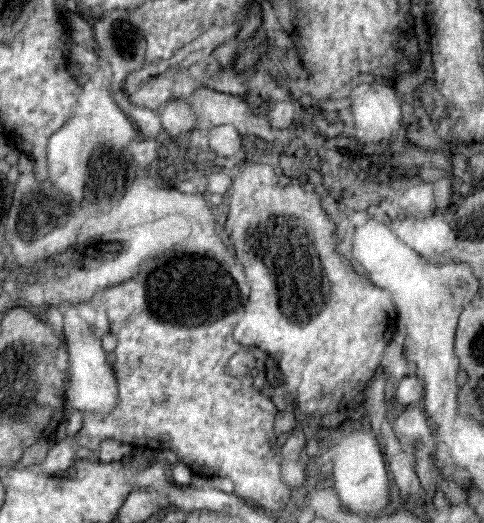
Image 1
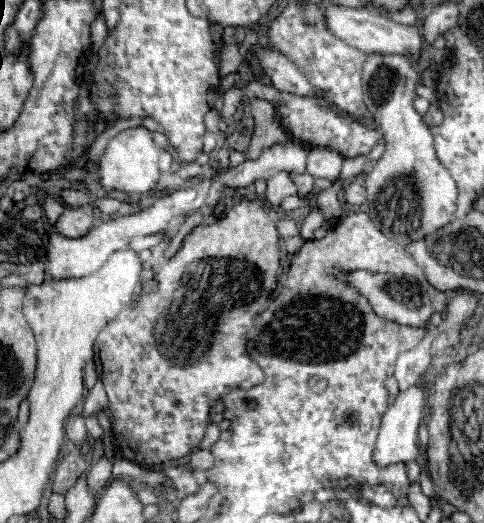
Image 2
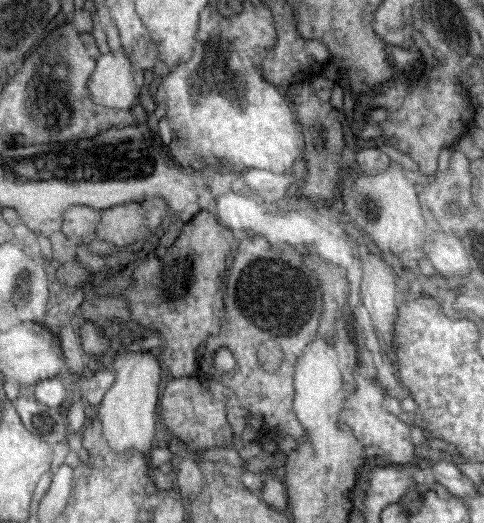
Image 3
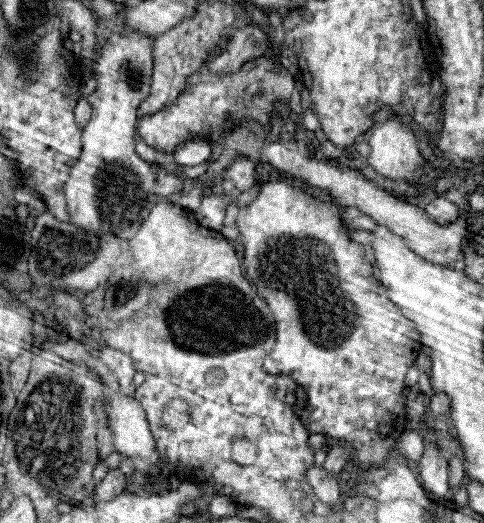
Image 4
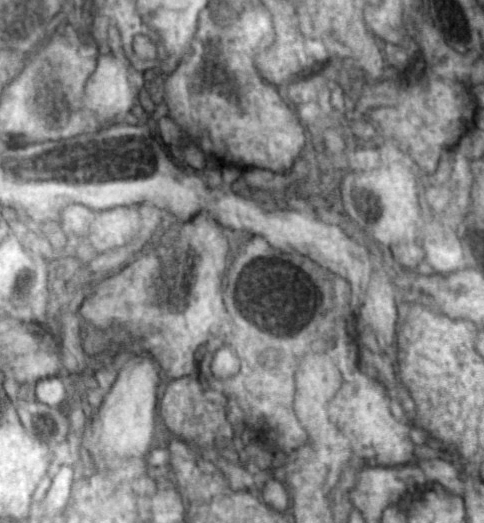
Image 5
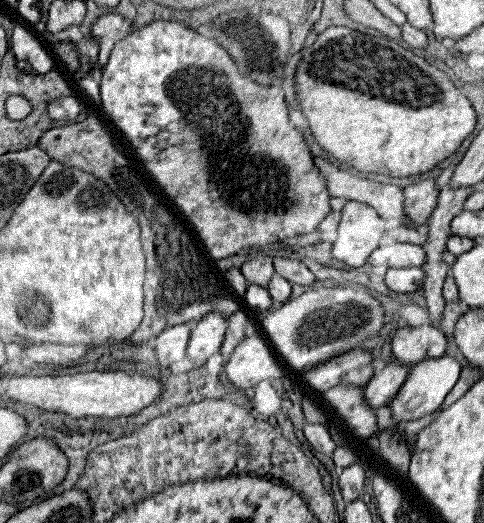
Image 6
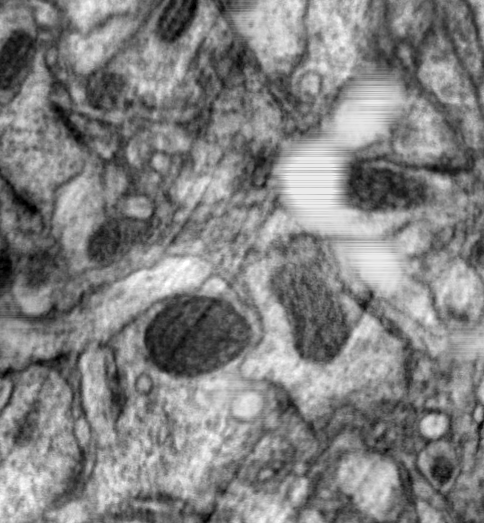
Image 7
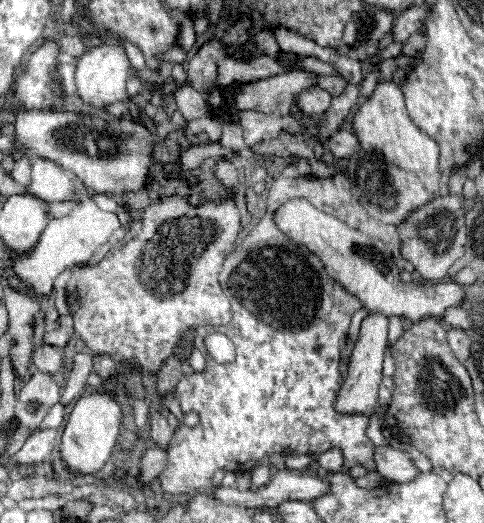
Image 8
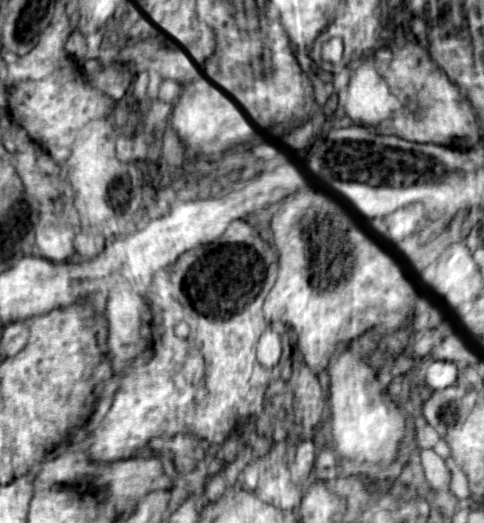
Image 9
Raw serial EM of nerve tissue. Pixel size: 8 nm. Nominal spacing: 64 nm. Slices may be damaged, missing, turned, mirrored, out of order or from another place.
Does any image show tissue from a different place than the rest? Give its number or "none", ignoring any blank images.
6

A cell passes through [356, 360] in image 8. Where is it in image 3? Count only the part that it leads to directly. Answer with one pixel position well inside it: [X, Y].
[378, 294]

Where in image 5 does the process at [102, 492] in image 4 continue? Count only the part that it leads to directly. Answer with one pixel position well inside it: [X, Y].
[440, 471]

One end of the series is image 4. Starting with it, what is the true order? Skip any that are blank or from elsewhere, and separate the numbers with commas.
4, 2, 1, 8, 7, 9, 5, 3

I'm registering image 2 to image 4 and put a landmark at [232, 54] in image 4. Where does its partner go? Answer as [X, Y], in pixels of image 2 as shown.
[281, 68]

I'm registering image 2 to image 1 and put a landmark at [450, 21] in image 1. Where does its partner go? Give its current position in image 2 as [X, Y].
[63, 48]

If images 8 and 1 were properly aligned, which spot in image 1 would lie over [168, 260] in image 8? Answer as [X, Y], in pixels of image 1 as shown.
[297, 277]

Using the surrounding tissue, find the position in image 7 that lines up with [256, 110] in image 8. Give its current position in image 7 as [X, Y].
[220, 166]

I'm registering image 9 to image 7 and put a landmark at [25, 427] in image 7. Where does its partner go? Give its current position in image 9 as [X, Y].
[34, 375]

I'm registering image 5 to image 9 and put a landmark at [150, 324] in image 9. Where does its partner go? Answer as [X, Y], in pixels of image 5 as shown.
[359, 334]

